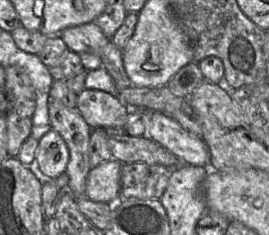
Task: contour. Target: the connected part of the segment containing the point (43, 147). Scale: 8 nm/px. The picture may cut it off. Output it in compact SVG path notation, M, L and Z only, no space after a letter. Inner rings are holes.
M51 129L39 140L35 170L43 179L54 179L66 171L69 149L62 136Z

